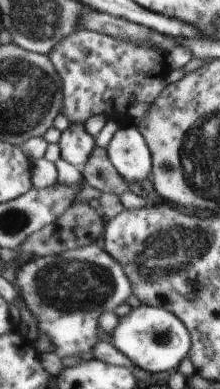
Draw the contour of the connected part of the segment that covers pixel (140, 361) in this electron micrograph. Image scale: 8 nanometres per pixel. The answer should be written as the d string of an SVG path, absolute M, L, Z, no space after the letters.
M138 304L130 307L124 317L120 317L118 325L109 333L114 347L122 351L141 372L170 372L177 368L184 357L190 356L192 336L184 322L170 310Z

